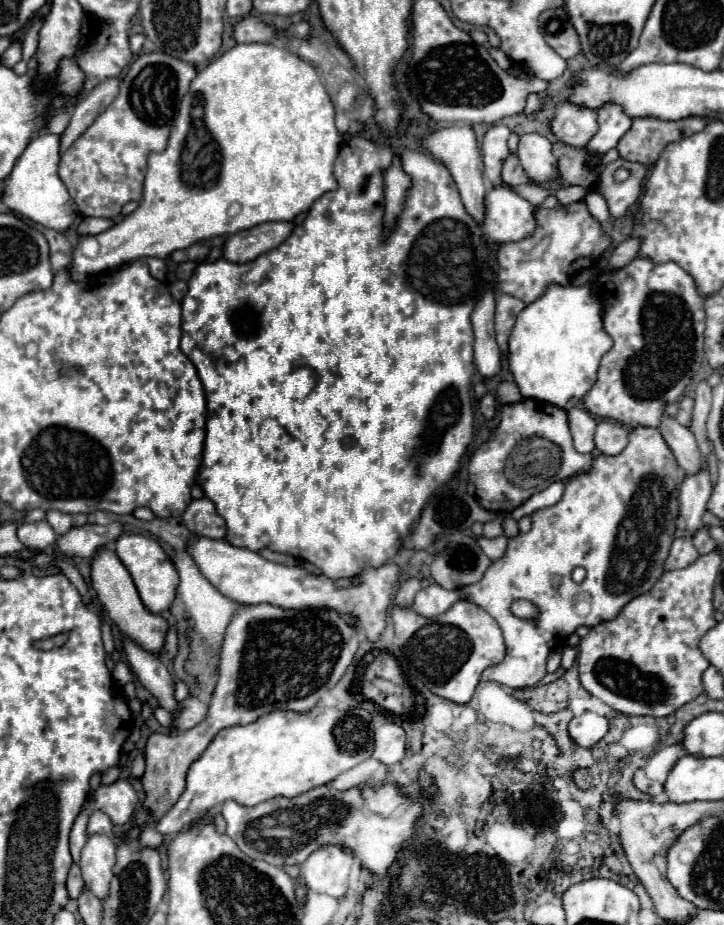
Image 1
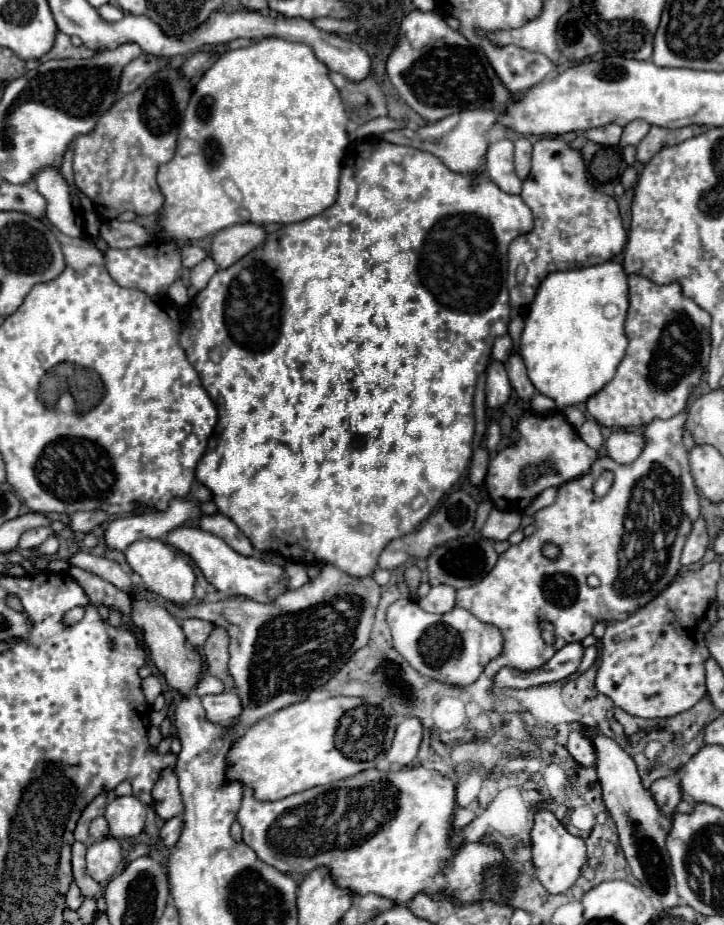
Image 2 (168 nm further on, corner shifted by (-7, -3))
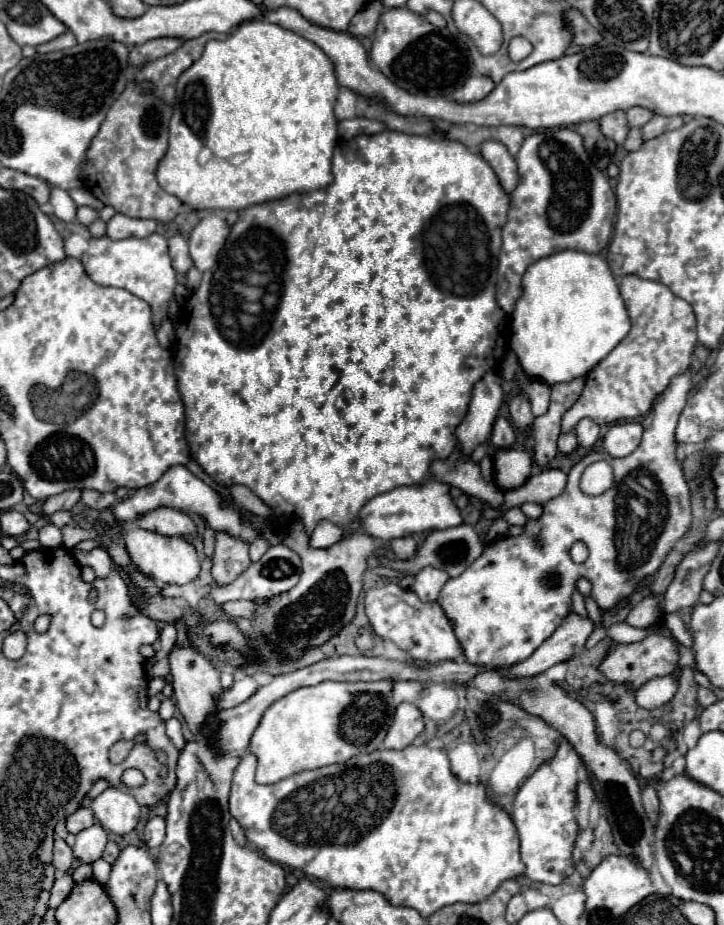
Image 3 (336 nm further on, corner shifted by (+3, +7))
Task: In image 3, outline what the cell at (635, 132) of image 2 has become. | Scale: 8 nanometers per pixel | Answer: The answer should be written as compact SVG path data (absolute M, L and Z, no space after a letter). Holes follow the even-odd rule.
M633 106L627 110L627 120L629 120L629 126L645 126L649 120L653 118L653 112L647 110L647 108L641 108L641 106Z

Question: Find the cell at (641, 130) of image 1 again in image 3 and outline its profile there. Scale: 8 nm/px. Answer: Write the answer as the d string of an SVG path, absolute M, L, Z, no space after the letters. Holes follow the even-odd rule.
M653 116L649 120L649 124L643 126L643 138L645 140L651 140L651 138L657 138L661 136L663 132L669 132L669 130L677 130L683 126L683 118L681 116Z

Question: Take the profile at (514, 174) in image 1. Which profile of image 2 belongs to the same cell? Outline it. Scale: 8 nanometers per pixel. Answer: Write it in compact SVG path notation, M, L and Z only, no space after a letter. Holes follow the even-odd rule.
M527 138L515 140L515 172L521 180L529 176L531 168L531 142Z

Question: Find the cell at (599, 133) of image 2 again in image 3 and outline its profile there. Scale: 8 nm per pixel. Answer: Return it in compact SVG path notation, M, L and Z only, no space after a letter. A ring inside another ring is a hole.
M613 112L601 118L601 132L617 144L623 144L629 134L629 124L625 112Z

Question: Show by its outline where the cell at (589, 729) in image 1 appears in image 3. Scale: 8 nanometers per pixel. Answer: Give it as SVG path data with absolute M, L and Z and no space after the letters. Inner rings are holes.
M561 742L555 756L543 762L515 794L511 816L521 840L521 860L525 864L525 876L533 882L561 884L575 870L571 852L579 834L579 824L575 820L579 764L581 758L573 750L573 746L569 742Z

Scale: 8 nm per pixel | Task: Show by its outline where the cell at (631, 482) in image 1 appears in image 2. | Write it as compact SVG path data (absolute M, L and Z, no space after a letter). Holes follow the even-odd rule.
M685 412L677 414L669 420L655 420L645 428L645 448L641 456L627 464L615 464L611 458L597 458L595 460L595 480L601 472L609 470L615 474L615 482L605 496L595 496L593 492L593 478L583 474L559 488L557 500L553 506L547 506L535 514L537 530L533 536L523 538L519 544L511 546L503 552L483 582L475 586L467 586L457 590L457 606L469 610L483 622L491 622L503 630L505 648L497 660L491 660L485 666L485 676L495 678L495 674L509 666L521 672L533 672L541 668L559 648L569 642L581 642L585 636L591 634L597 622L621 622L631 616L635 610L651 602L659 596L669 582L677 576L681 564L681 550L691 532L691 522L699 516L699 496L695 492L695 484L687 466L687 450L683 446L683 426L685 426ZM555 544L561 554L557 558L543 556L543 546ZM595 574L601 580L599 588L589 588L585 578ZM539 618L549 620L555 626L555 644L547 646L539 636Z

